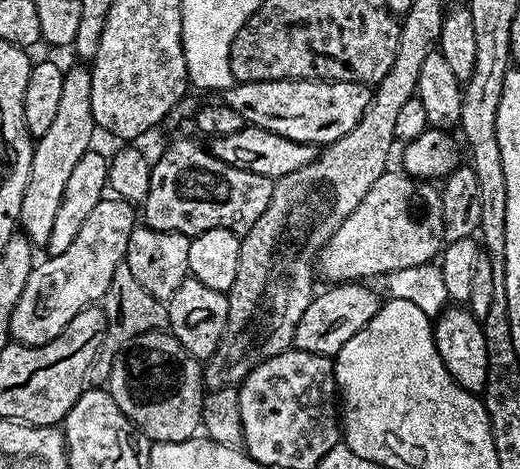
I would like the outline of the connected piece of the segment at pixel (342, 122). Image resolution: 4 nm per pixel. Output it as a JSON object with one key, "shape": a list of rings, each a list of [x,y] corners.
{"shape":[[[263,80],[262,82],[233,83],[223,93],[222,103],[242,114],[245,125],[270,130],[294,142],[327,146],[338,142],[366,114],[373,89],[367,84],[341,80]]]}

